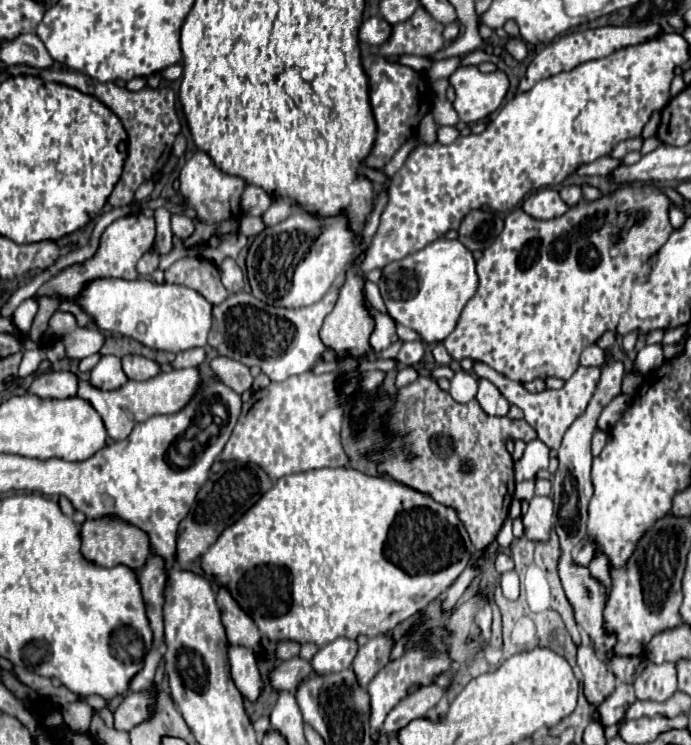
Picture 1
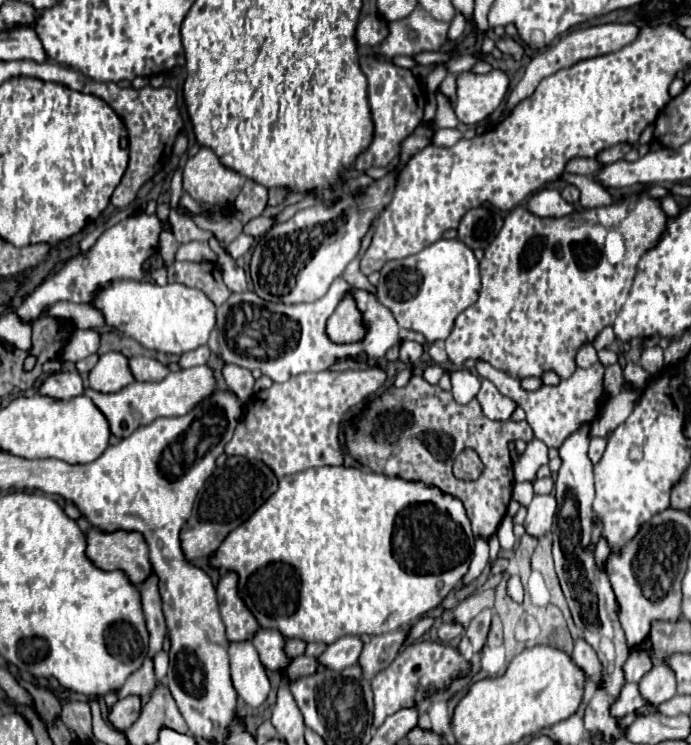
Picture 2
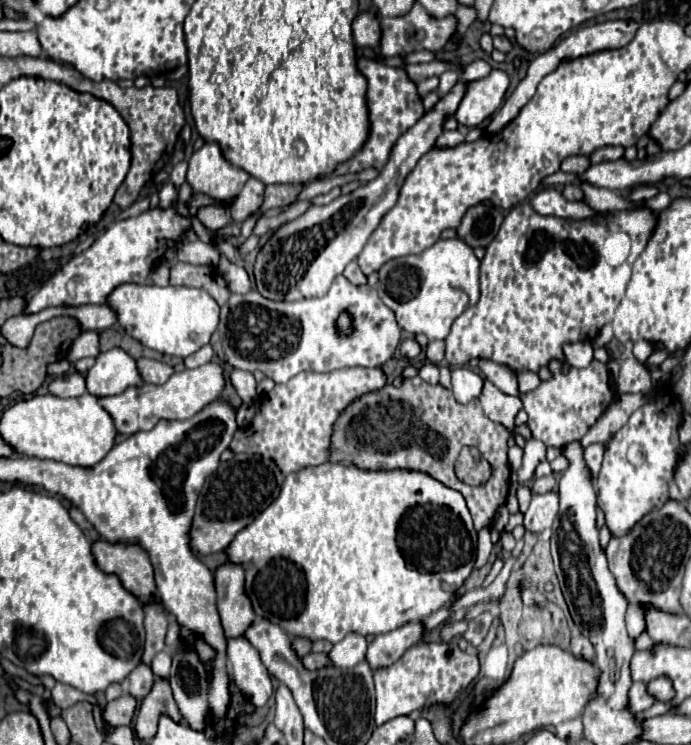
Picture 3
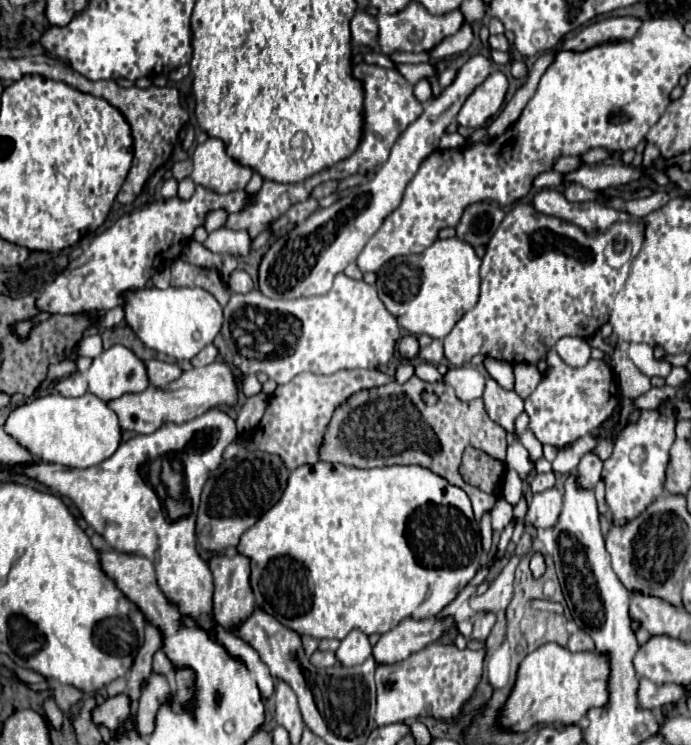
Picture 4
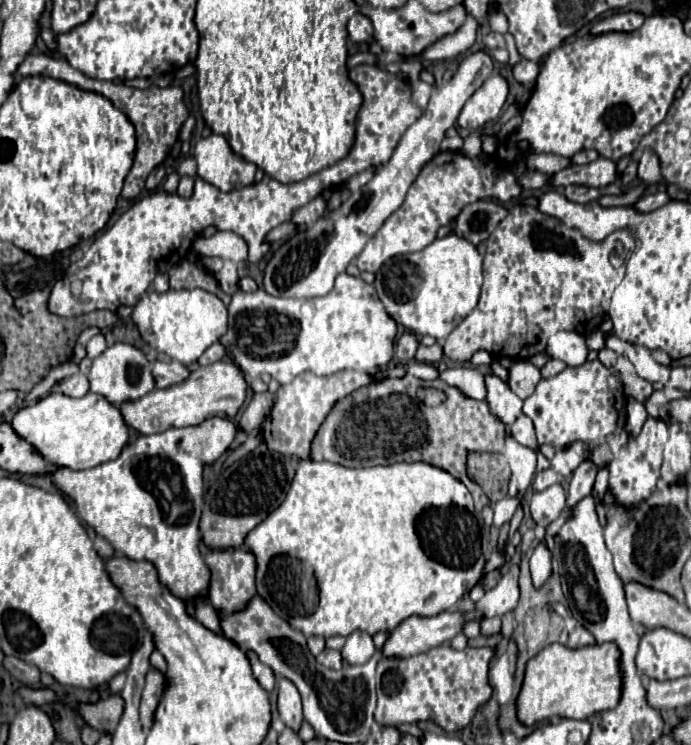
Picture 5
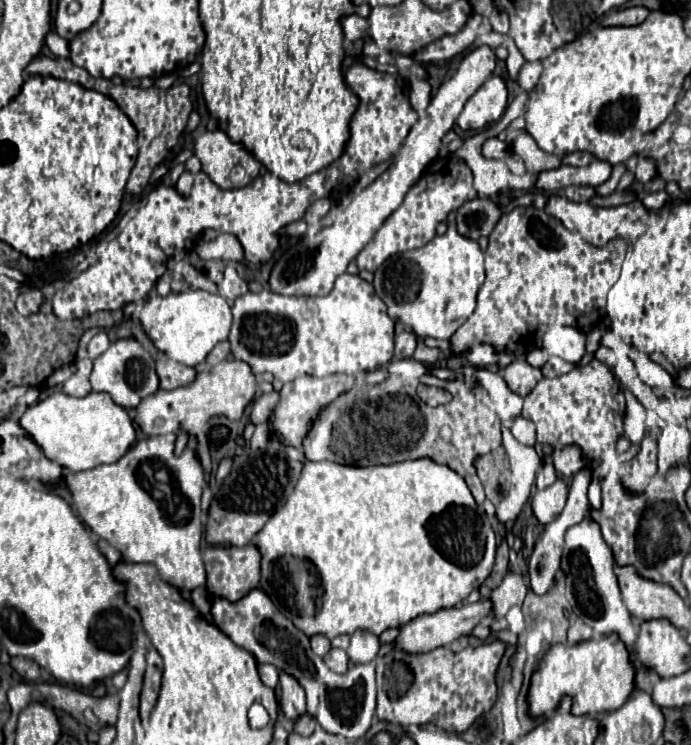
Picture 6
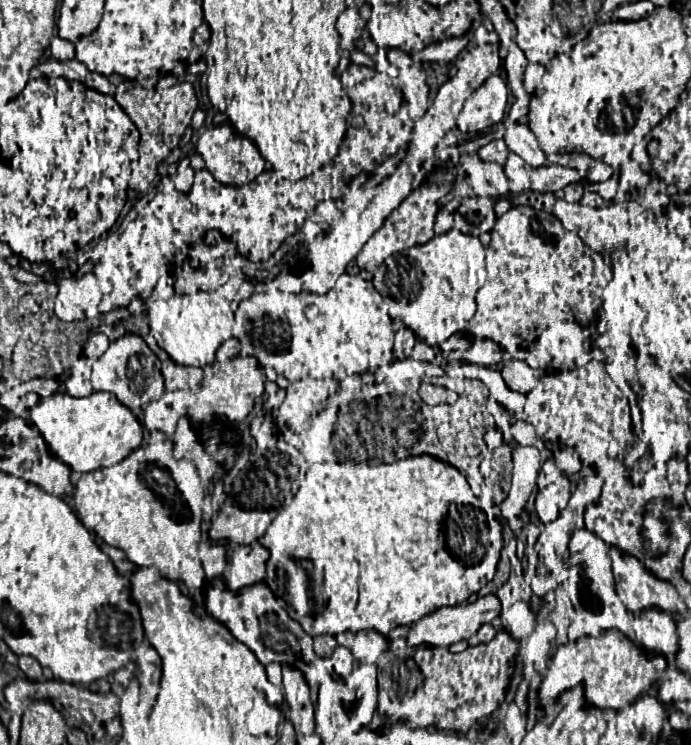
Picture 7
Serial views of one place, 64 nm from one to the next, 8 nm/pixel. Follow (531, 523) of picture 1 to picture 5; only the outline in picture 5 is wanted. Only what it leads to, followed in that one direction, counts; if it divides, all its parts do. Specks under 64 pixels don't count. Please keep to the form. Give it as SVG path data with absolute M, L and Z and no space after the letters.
M552 484L550 488L536 492L532 496L530 502L532 520L546 528L550 522L554 522L560 516L564 506L566 506L566 492L562 490L560 484Z

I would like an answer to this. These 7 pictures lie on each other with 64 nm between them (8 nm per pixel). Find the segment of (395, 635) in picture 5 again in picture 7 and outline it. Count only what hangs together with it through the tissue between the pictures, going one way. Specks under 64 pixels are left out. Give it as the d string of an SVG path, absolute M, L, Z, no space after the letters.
M488 594L488 596L480 596L474 602L462 602L458 606L450 606L450 608L438 608L436 612L430 612L428 616L424 616L422 620L418 620L416 624L412 624L408 628L406 634L406 642L412 648L430 648L430 646L450 646L462 640L468 640L472 634L478 632L478 628L482 624L490 624L496 616L500 616L500 602L496 596Z

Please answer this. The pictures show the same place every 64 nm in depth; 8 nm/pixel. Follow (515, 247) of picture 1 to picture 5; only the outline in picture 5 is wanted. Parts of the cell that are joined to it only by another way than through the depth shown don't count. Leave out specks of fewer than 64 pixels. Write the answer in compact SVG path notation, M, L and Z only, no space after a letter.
M514 206L500 222L500 228L496 228L496 232L492 232L486 242L488 248L484 256L484 284L478 306L448 334L444 340L444 356L456 364L462 364L468 362L474 352L486 350L494 358L528 360L530 356L544 352L548 338L560 330L572 330L582 336L592 334L606 320L612 292L626 274L626 266L616 270L610 264L610 254L618 242L622 242L628 252L632 252L636 246L628 228L614 230L604 240L594 242L588 240L578 228L568 228L558 218L546 216L534 206Z

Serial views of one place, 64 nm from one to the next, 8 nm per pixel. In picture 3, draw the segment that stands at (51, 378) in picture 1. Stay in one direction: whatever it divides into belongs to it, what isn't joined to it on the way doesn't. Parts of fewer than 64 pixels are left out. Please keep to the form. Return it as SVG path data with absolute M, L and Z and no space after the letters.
M72 372L72 374L64 374L64 376L54 378L48 384L48 388L50 388L50 394L54 394L54 396L76 398L86 392L86 382L78 372Z

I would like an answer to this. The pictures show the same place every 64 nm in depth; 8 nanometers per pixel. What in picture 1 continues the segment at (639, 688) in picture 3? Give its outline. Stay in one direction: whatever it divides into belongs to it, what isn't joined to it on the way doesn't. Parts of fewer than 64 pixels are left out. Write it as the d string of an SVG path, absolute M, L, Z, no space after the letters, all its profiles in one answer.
M618 684L616 690L600 704L596 706L596 712L600 716L598 724L600 726L614 726L622 720L624 710L636 700L634 696L634 686L632 684Z

